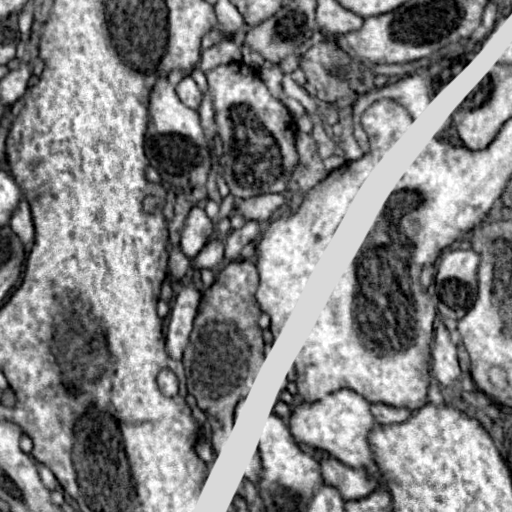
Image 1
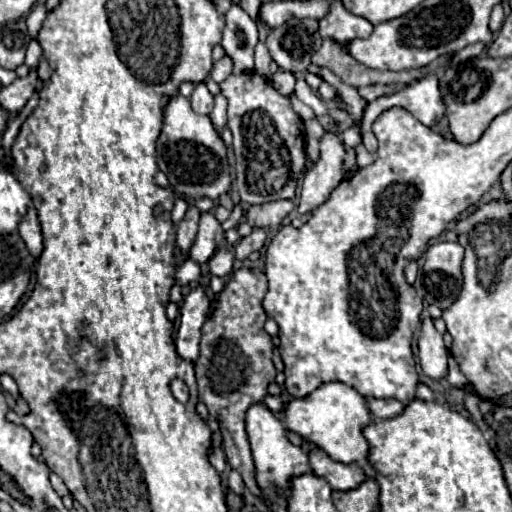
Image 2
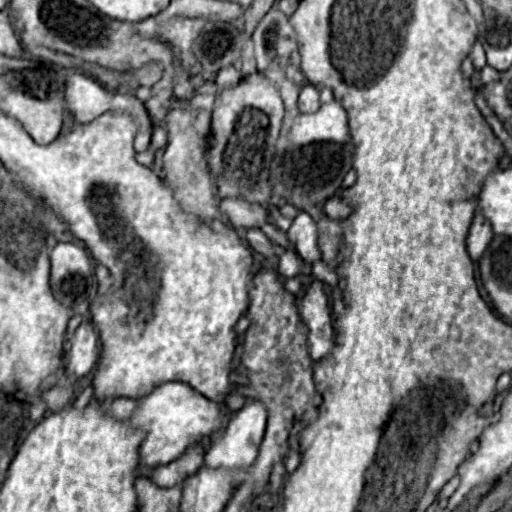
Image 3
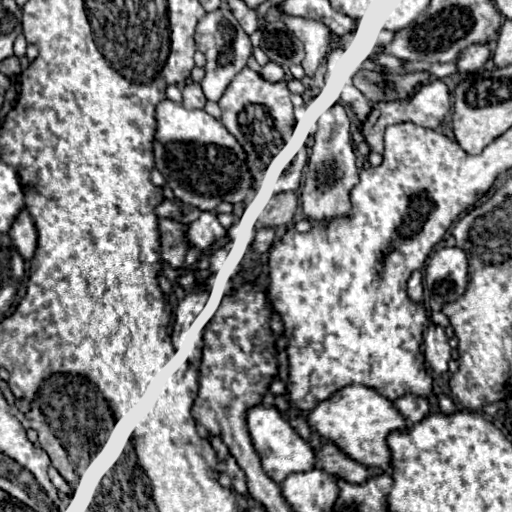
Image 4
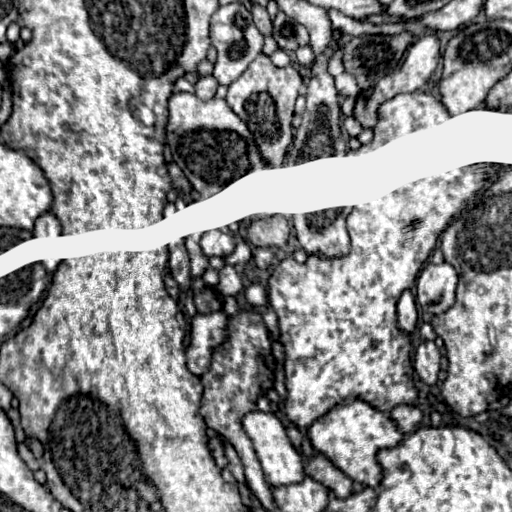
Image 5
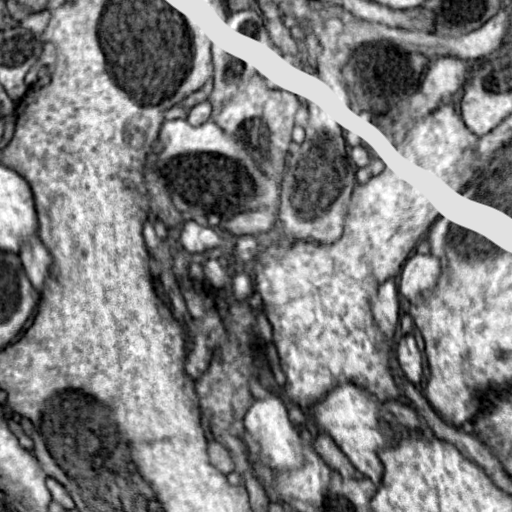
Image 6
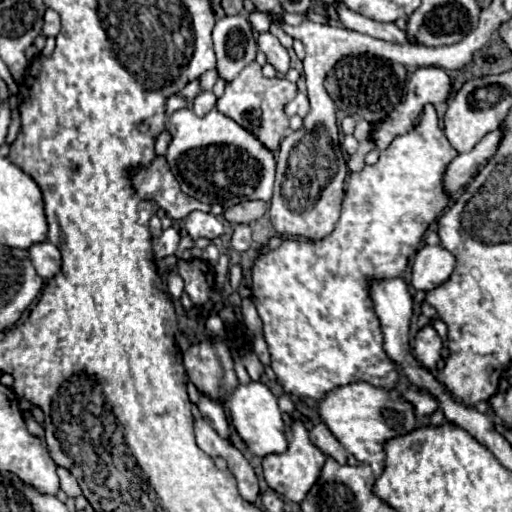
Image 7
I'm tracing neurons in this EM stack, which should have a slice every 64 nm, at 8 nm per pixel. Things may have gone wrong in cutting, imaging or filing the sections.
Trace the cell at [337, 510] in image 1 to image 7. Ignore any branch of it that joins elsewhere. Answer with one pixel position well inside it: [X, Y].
[293, 474]

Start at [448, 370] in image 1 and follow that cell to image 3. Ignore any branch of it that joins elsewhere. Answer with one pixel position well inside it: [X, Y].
[81, 357]

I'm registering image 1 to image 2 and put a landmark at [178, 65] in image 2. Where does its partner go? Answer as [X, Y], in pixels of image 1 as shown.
[166, 57]

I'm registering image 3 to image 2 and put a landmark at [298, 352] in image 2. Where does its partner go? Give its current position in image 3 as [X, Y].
[213, 352]

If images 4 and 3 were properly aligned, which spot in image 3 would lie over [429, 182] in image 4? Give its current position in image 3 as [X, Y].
[88, 177]

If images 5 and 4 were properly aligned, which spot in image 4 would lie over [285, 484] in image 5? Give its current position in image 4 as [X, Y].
[289, 473]

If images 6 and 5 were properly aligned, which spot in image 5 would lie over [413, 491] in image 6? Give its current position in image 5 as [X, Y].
[420, 485]

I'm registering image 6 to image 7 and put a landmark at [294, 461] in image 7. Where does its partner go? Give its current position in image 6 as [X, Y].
[300, 472]

